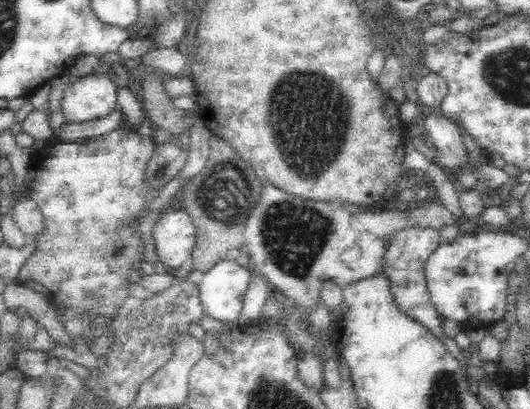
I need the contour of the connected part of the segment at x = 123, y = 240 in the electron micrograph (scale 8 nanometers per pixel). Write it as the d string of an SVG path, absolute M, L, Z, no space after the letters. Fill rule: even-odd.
M118 127L103 135L78 139L76 142L52 143L52 145L45 145L39 150L33 150L28 177L22 185L29 198L32 199L41 210L44 218L45 230L38 239L34 239L37 243L37 248L22 265L16 283L18 285L27 285L43 293L51 300L69 335L84 335L84 333L88 333L88 324L86 324L86 320L80 316L80 313L114 313L118 307L123 307L125 299L129 295L129 290L127 289L128 285L131 282L139 284L141 282L143 274L139 268L139 262L143 258L143 242L141 241L140 233L137 231L137 224L142 220L142 216L139 215L140 211L153 199L153 196L146 192L146 188L144 188L146 184L144 184L142 177L144 177L146 165L148 160L152 157L155 146L151 137L140 135L140 133L136 132L128 132L124 127Z

